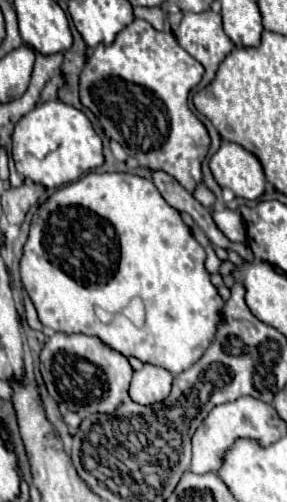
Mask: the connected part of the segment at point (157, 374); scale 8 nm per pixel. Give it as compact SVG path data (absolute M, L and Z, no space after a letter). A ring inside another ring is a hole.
M144 364L142 370L134 372L130 382L130 398L138 404L162 402L170 394L172 374L160 366Z

